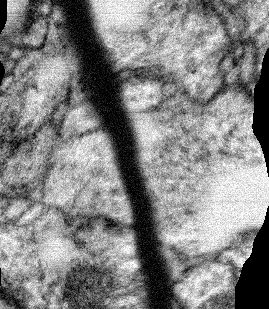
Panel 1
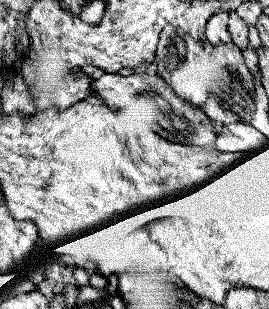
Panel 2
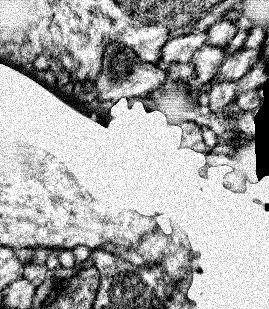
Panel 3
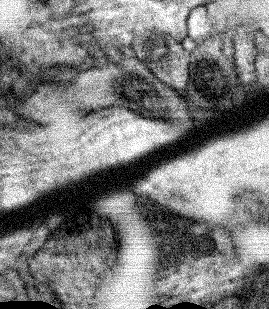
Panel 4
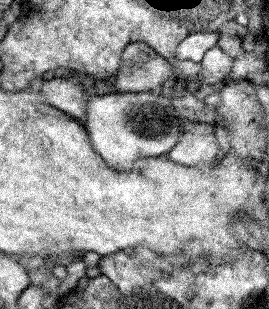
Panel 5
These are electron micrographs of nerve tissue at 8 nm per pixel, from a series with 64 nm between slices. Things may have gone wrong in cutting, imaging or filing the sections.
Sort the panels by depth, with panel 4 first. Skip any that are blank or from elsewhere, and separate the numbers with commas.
4, 2, 3, 5, 1

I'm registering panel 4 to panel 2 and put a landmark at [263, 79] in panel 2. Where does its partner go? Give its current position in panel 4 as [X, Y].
[238, 68]

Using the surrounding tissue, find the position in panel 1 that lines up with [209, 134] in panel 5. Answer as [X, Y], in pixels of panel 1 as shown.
[73, 100]

